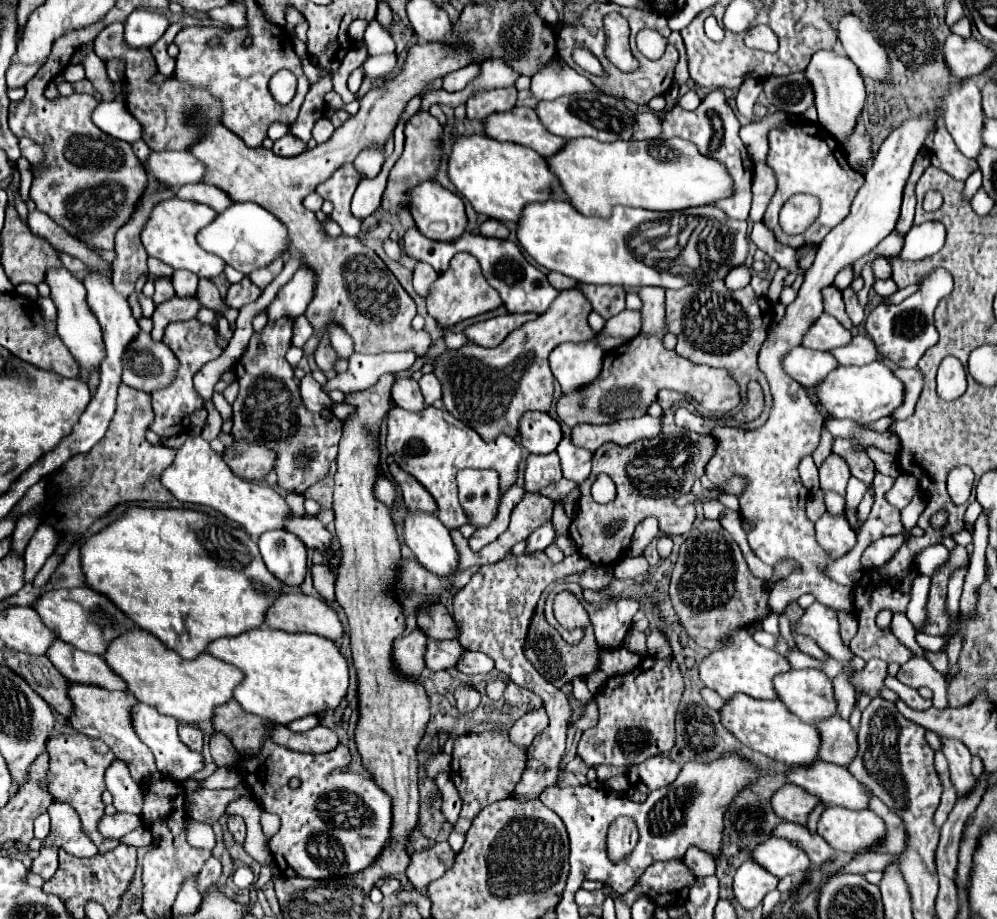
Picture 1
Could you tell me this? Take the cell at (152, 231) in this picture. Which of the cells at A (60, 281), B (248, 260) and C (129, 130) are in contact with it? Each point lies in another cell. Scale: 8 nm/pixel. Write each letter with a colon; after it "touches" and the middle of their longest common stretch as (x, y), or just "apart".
A: apart
B: touches (206, 249)
C: apart

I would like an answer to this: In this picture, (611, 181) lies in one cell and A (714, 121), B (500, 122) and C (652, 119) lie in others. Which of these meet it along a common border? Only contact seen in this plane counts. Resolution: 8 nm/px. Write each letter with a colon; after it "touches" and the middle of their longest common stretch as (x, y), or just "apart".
A: touches (708, 157)
B: touches (558, 151)
C: touches (647, 139)

